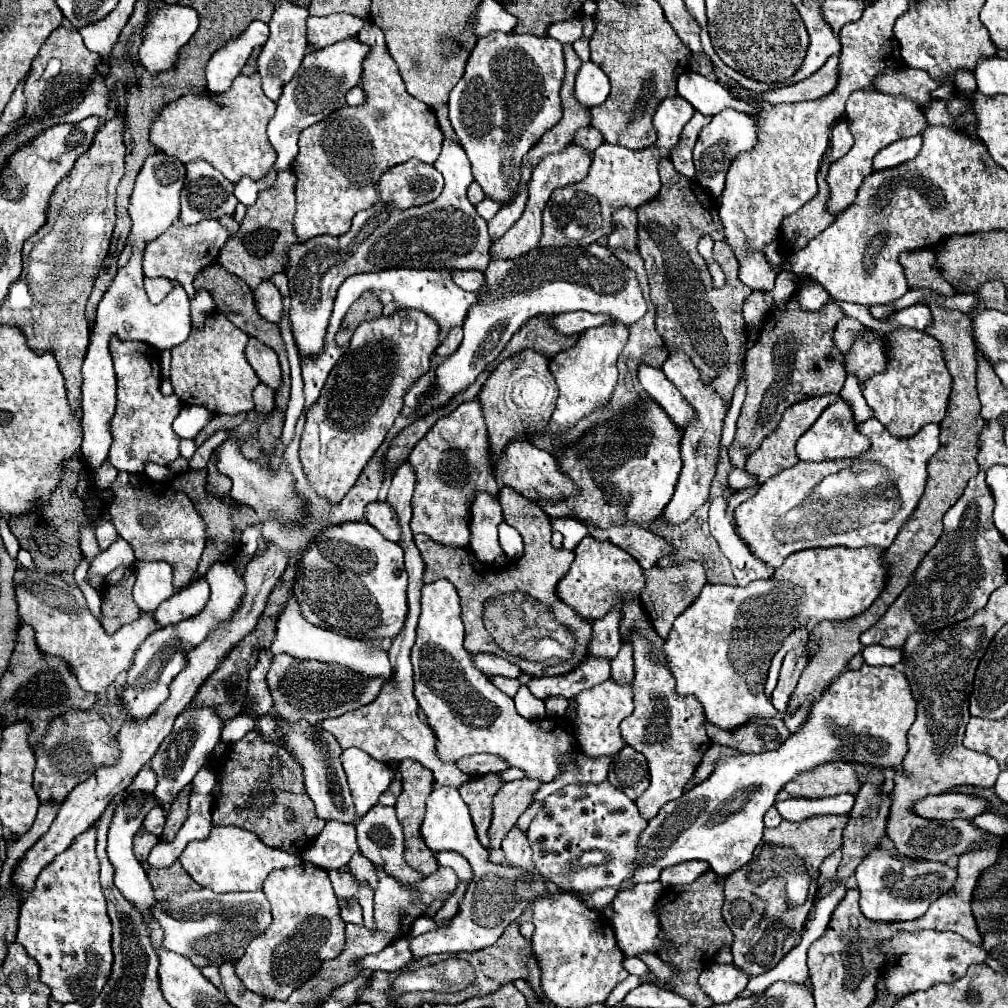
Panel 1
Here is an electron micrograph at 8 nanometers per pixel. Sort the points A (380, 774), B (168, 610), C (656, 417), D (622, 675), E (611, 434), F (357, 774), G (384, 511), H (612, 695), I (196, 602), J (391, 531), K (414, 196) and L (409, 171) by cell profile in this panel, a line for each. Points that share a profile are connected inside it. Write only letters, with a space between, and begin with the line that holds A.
A F
B I
C E
D
G J
H
K L

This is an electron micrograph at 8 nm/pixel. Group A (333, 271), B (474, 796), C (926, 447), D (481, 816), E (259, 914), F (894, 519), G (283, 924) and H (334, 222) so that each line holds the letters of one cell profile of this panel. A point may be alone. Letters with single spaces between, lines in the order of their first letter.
A
B D
C F
E
G
H

